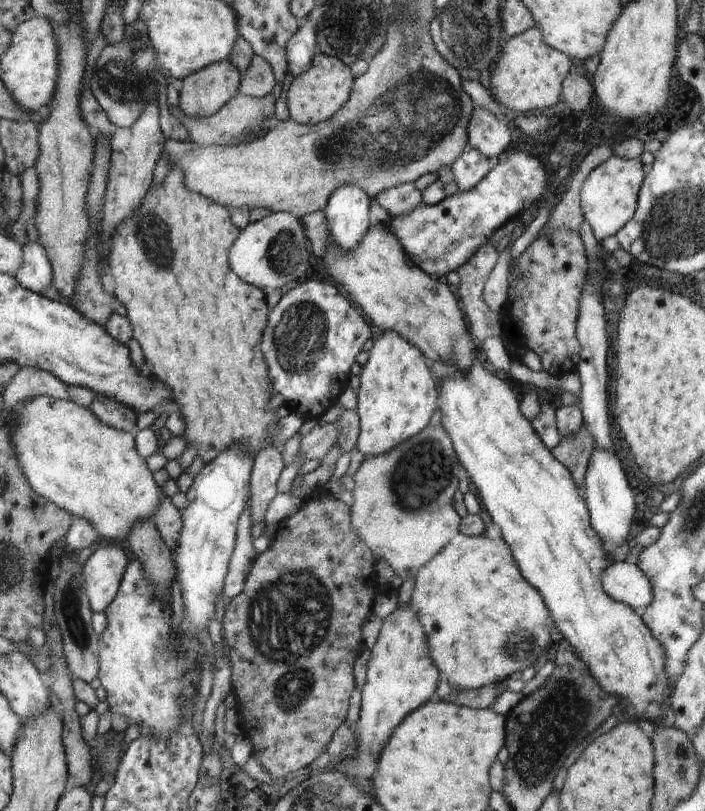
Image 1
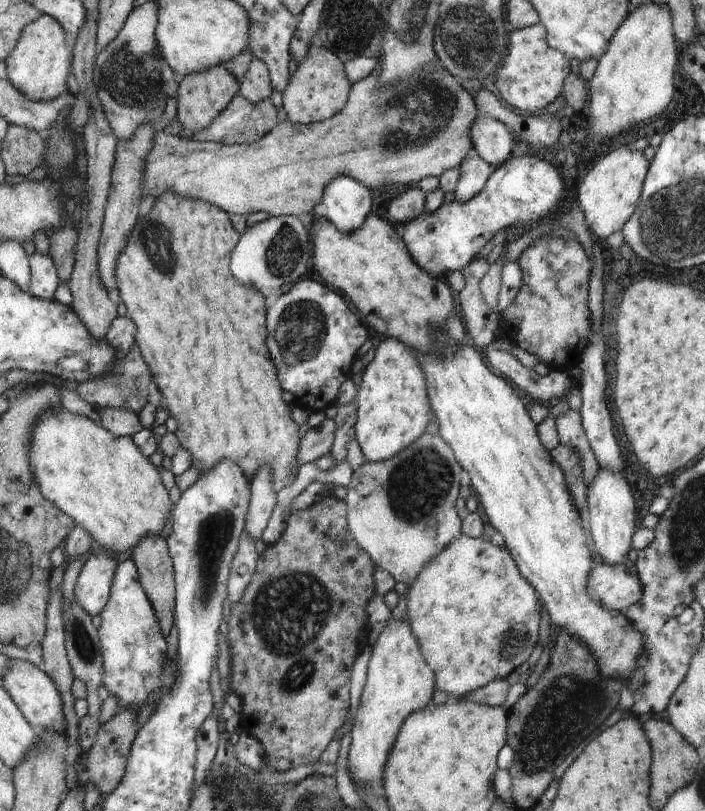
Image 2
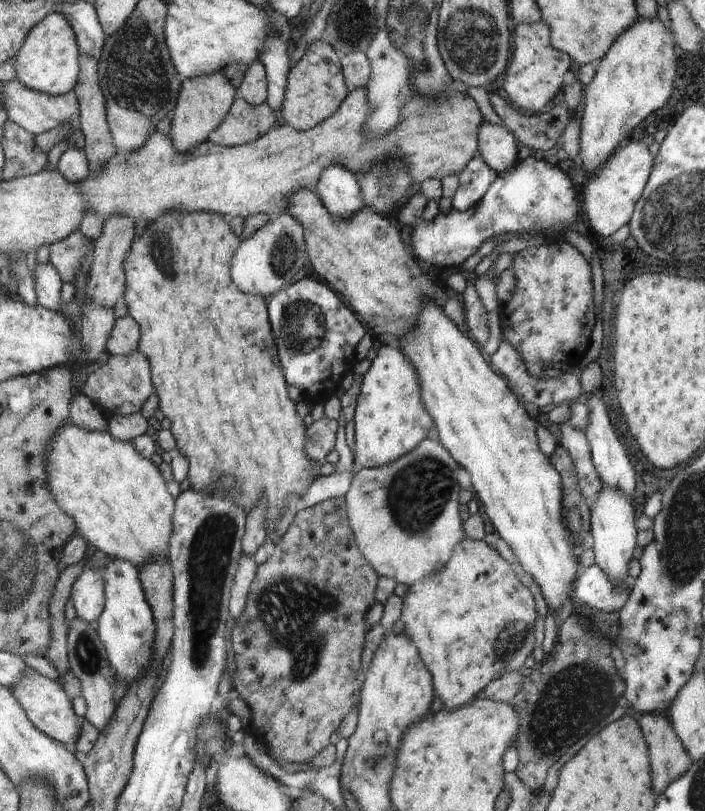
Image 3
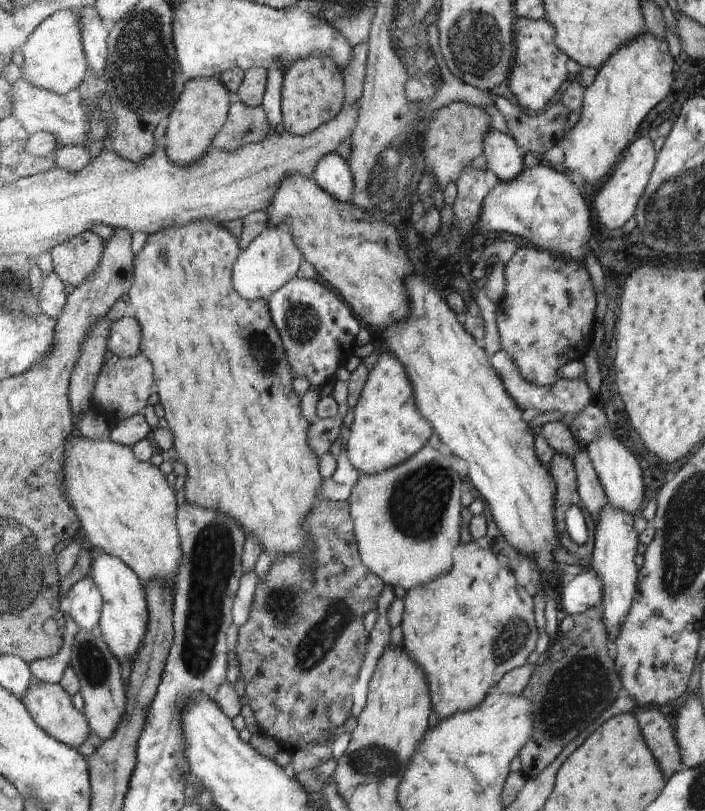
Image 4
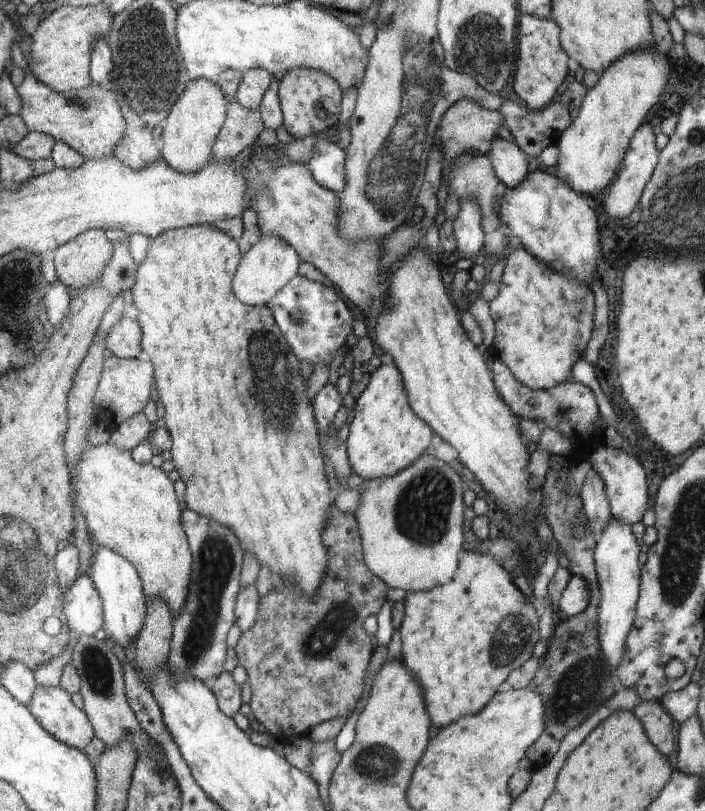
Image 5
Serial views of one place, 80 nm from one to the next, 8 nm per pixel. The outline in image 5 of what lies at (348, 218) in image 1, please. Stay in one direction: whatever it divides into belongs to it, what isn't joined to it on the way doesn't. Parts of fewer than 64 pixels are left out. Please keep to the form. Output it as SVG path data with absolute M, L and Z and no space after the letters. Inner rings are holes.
M331 128L317 136L317 144L313 150L307 167L320 186L339 193L345 187L345 151L329 140Z

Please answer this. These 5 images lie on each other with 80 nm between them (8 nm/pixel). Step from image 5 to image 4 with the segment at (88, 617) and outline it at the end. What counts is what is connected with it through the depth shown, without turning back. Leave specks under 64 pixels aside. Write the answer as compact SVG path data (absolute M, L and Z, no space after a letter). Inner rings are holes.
M90 574L76 581L67 592L68 610L66 616L72 617L78 629L90 631L102 616L102 594L95 579Z

